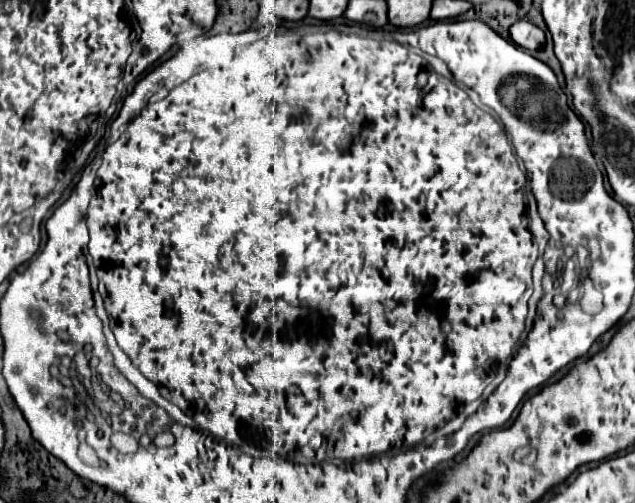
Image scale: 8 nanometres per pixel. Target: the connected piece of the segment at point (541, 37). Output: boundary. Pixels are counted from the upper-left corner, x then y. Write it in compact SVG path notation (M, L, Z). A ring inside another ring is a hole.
M519 20L509 28L509 32L511 32L511 40L525 50L539 50L545 46L545 32L537 28L533 22Z

